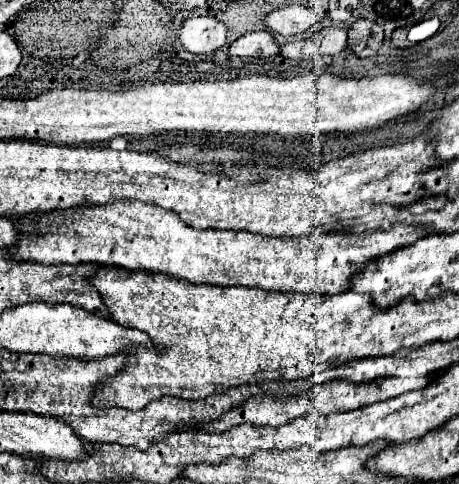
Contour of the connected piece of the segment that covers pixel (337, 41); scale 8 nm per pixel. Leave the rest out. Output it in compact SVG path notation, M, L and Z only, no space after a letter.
M324 27L314 37L286 43L280 47L284 57L314 57L314 55L338 55L346 47L344 27Z

